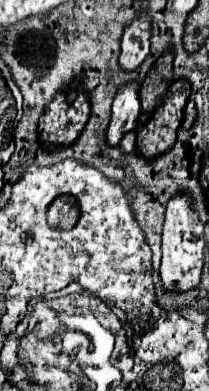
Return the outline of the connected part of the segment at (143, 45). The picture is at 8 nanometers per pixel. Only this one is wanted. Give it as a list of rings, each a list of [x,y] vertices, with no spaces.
[[[137,17],[131,25],[125,27],[119,55],[119,65],[123,71],[135,71],[143,63],[143,59],[149,55],[149,37],[151,25],[147,17]]]

